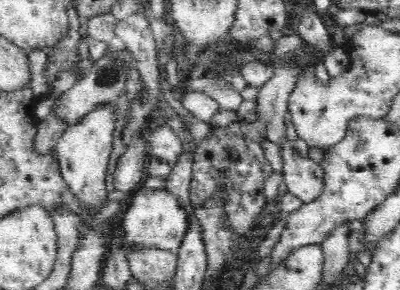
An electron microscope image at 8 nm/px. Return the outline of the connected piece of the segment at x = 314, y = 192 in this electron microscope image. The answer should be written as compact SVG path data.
M290 140L280 146L282 176L287 192L298 196L304 203L313 202L324 191L324 170L320 163L302 157Z

